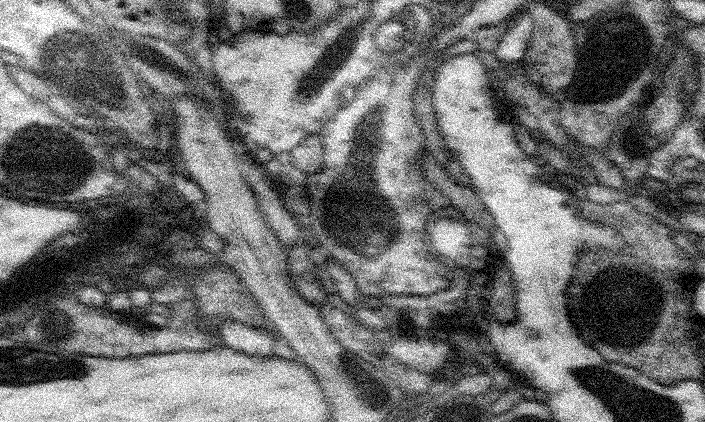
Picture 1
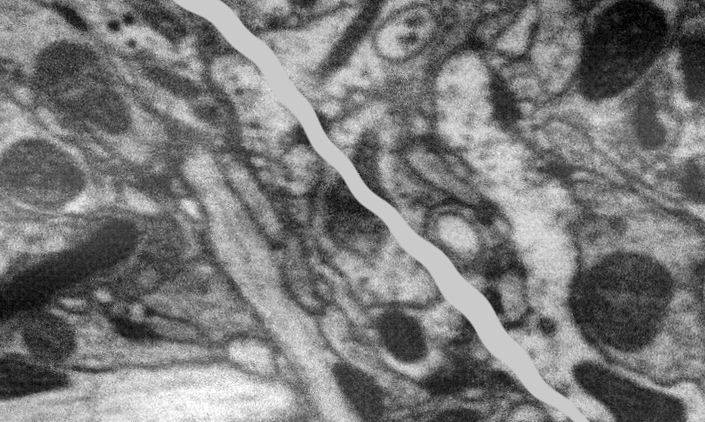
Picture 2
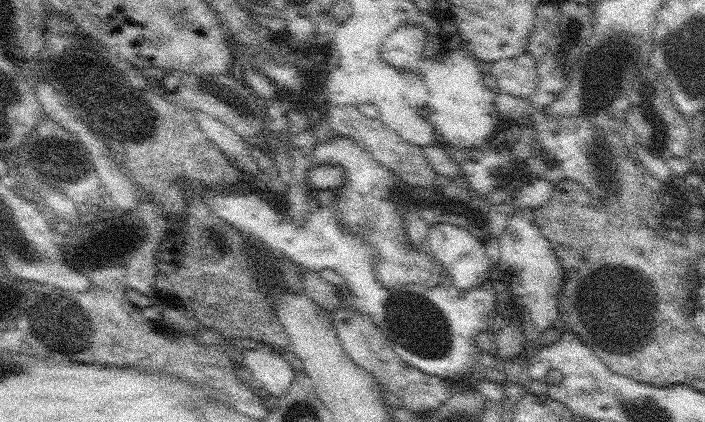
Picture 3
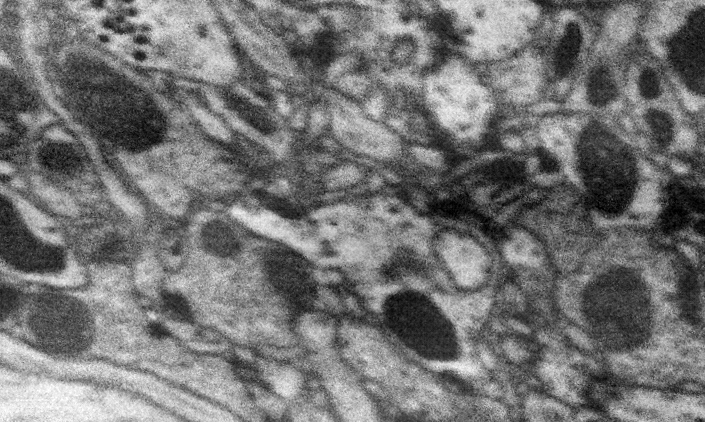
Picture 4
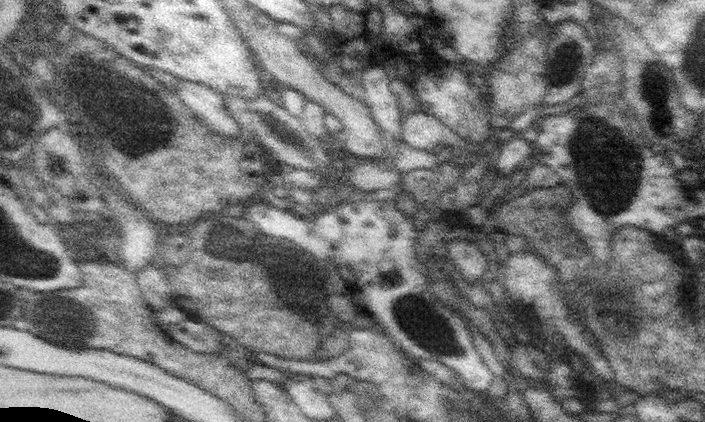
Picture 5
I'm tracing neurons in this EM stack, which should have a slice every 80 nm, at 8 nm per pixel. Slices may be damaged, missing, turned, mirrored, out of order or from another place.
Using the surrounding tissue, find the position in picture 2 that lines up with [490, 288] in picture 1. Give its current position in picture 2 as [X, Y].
[498, 279]

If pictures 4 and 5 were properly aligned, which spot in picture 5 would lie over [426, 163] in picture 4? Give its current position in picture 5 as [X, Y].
[431, 169]

